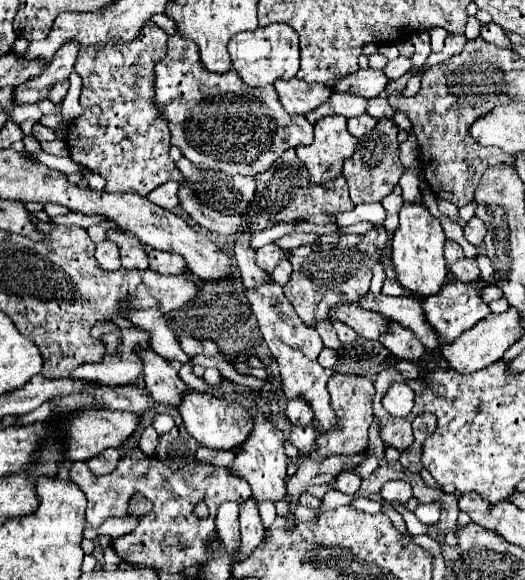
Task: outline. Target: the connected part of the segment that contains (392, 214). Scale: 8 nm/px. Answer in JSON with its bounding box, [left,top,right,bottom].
[382,185,404,235]

